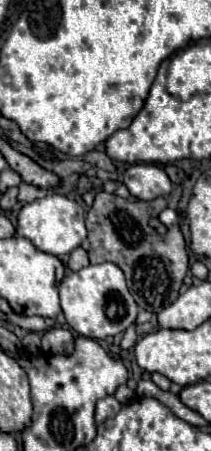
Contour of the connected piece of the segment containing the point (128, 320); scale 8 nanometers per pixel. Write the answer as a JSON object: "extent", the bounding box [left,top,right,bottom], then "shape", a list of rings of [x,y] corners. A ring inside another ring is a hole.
{"extent":[59,263,137,339],"shape":[[[113,263],[89,265],[75,273],[69,273],[59,283],[61,309],[65,313],[65,321],[79,335],[89,339],[105,339],[109,335],[123,333],[137,319],[137,305],[125,285],[123,271]]]}

